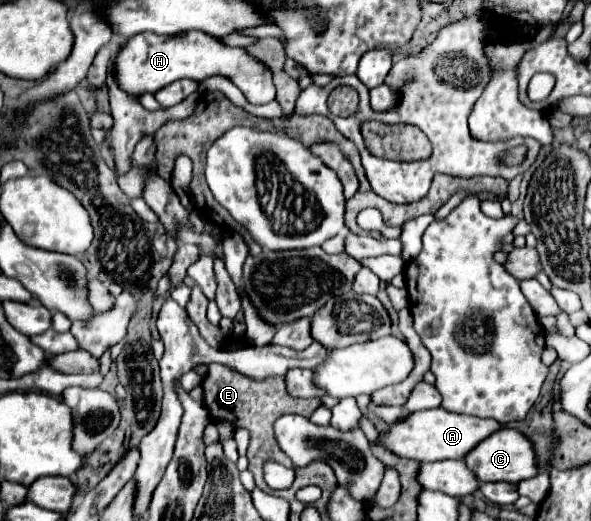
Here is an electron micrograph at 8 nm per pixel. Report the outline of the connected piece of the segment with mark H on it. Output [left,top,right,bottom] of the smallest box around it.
[112,30,276,104]

